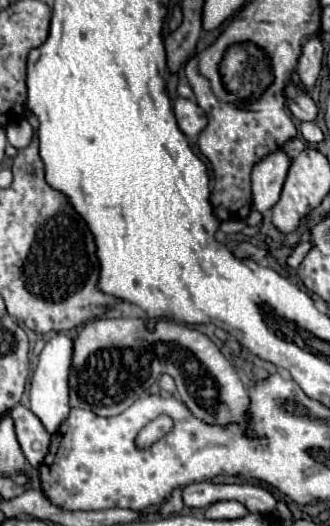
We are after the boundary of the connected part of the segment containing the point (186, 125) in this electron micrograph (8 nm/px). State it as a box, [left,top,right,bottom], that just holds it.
[173,97,209,141]

